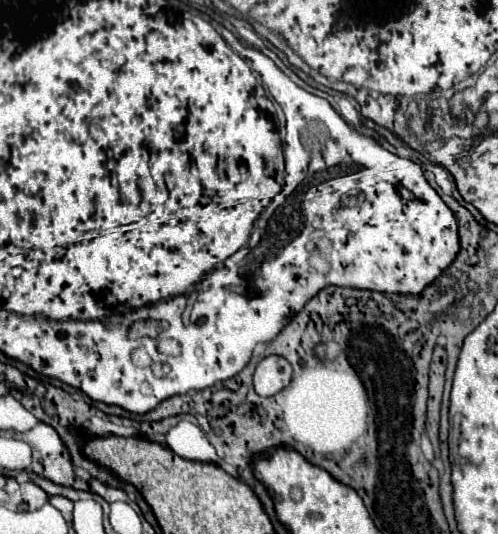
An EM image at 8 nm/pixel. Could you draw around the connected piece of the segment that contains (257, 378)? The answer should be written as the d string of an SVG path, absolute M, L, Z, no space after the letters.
M266 356L254 372L254 390L260 396L274 396L290 384L292 366L280 356Z

